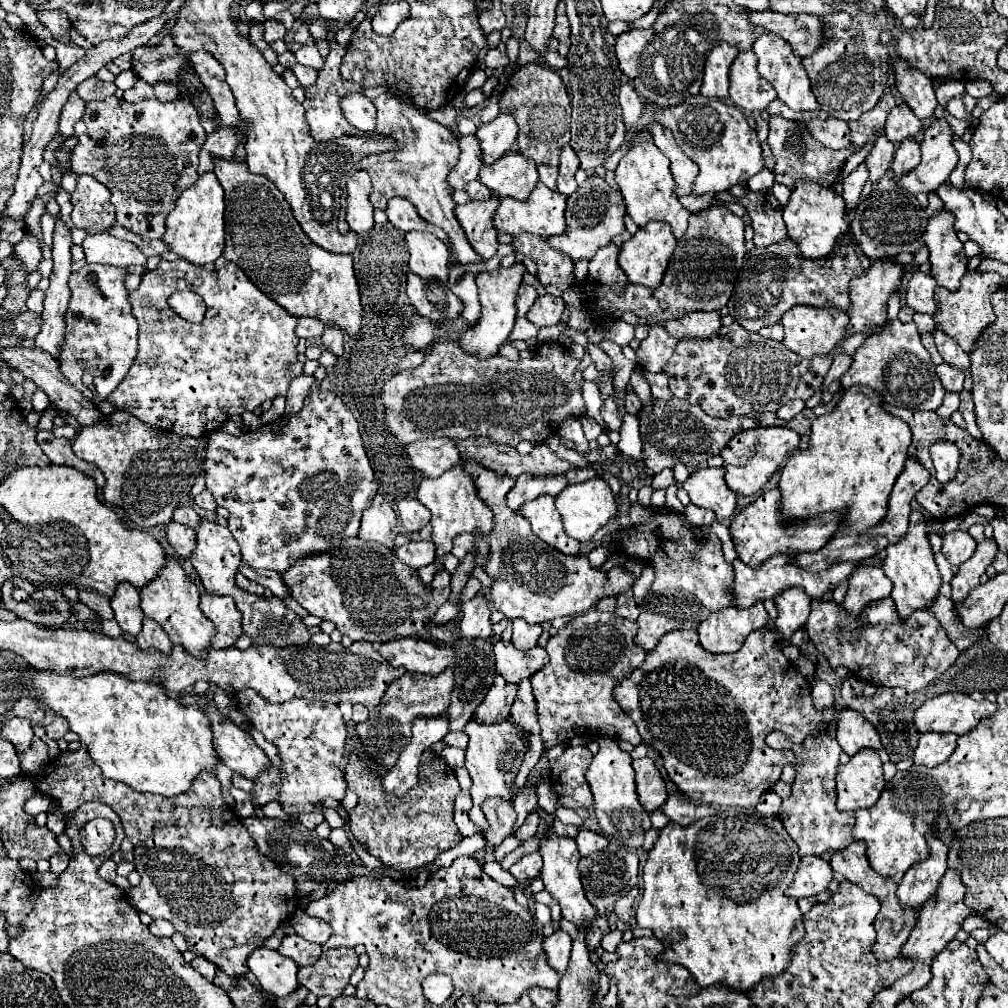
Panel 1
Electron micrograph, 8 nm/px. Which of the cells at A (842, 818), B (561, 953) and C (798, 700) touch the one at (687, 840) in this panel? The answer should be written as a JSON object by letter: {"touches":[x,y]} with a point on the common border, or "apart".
{"A":{"touches":[789,835]},"B":"apart","C":{"touches":[736,808]}}

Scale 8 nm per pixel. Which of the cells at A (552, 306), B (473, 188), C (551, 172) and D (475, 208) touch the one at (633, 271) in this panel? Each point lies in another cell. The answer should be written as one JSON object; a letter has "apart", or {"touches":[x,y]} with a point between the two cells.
{"A":"apart","B":"apart","C":"apart","D":"apart"}

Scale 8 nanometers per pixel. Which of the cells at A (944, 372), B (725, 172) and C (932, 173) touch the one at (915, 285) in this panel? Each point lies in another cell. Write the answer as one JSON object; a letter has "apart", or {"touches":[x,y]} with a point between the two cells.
{"A":"apart","B":"apart","C":"apart"}

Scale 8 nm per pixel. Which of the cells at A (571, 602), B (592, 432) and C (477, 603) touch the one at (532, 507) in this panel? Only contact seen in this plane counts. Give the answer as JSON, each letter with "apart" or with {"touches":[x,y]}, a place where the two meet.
{"A":{"touches":[543,540]},"B":"apart","C":"apart"}

